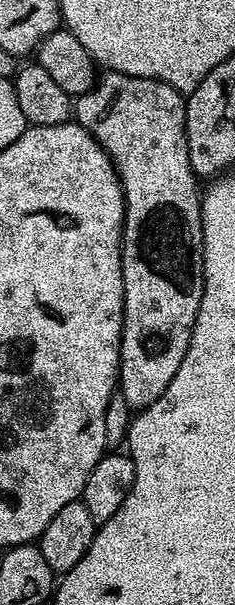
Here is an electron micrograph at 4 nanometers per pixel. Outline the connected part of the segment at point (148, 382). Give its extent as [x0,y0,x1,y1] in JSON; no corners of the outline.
[74,72,204,412]

